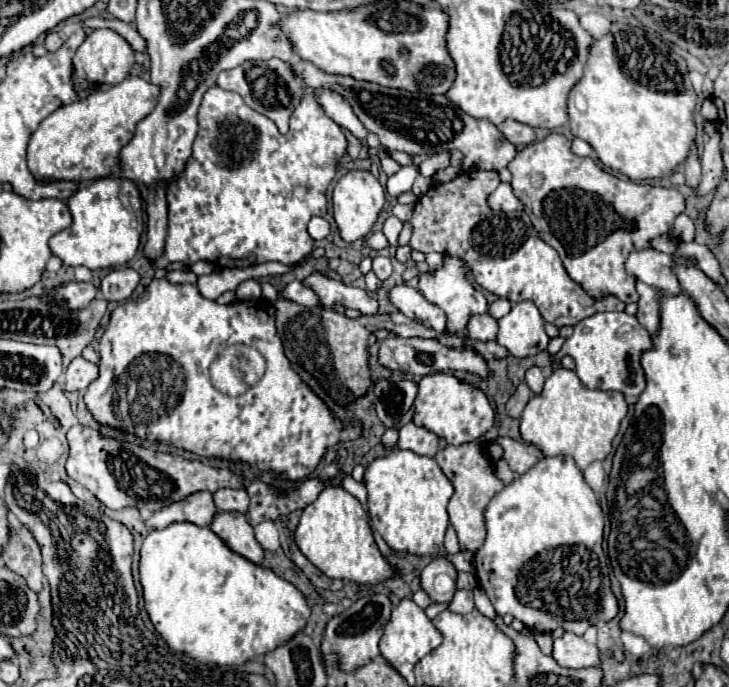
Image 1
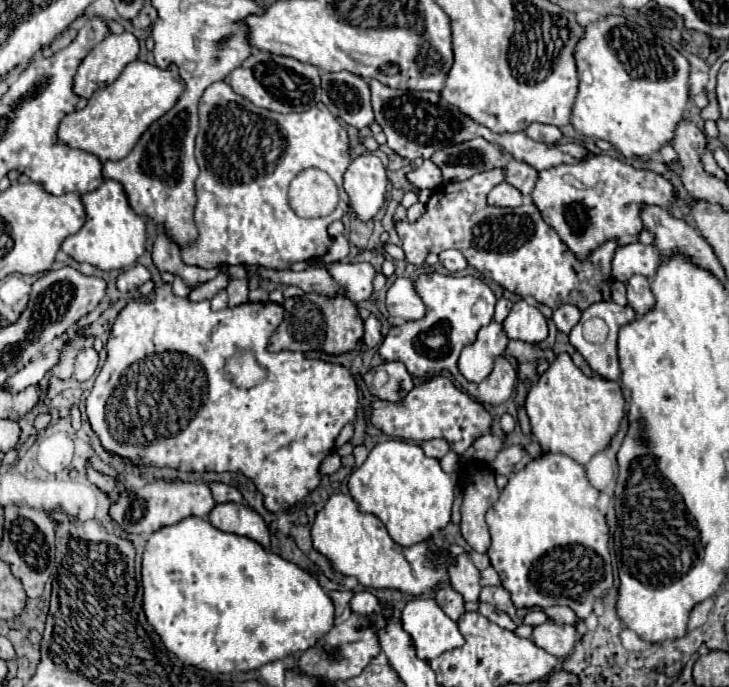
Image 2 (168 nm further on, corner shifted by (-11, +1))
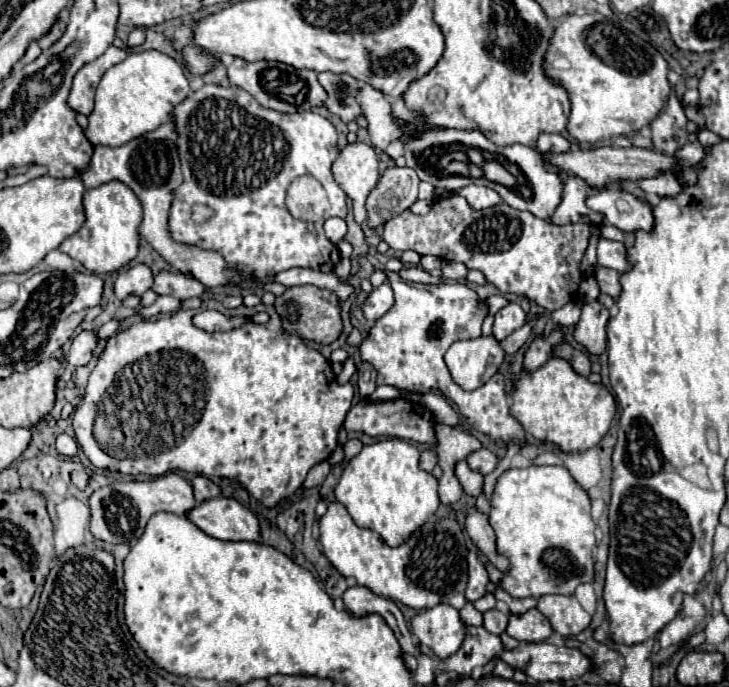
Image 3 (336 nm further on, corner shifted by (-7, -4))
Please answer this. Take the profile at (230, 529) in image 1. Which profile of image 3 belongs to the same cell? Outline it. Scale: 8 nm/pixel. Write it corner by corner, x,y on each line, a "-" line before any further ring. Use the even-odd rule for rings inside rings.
215,497
199,503
187,517
207,535
225,541
259,541
257,517
231,497

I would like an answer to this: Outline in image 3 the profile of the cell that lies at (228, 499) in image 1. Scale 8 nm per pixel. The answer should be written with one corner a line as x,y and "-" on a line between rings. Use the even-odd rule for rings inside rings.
197,475
191,481
191,487
193,487
193,495
195,495
195,501
197,503
201,503
203,499
207,501
207,499
213,499
213,497
219,497
221,495
219,487
213,481
209,481
207,477
203,477
203,475

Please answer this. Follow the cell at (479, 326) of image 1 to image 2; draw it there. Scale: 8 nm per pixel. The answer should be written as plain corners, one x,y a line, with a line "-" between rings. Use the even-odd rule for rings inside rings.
499,322
483,326
477,334
477,340
471,346
463,348
459,356
459,372
471,382
481,382
483,378
489,376
493,360
505,354
507,342
509,338

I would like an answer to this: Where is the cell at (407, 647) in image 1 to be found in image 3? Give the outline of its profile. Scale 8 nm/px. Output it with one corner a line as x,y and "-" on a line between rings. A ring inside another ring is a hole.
443,603
417,613
411,621
411,627
419,637
421,647
427,647
439,659
447,659
457,653
467,629
459,617
459,611

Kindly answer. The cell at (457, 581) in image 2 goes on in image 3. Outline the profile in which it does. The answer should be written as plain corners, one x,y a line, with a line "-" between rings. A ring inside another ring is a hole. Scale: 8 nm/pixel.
469,553
467,561
469,561
469,583
467,583
465,597
467,597
467,601
473,603
473,601
477,601
479,597
483,597
487,593
489,575
487,575
487,569
485,569
485,565
479,559
477,553

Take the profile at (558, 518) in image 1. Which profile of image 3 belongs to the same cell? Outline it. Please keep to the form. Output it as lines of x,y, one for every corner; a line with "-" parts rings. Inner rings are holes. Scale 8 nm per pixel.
529,465
525,469
507,469
495,483
491,495
489,523
497,535
497,551
511,561
511,569
499,583
511,597
539,599
547,593
573,595
581,583
591,583
595,575
593,545
595,545
595,521
591,519
589,495
575,483
565,467
539,467

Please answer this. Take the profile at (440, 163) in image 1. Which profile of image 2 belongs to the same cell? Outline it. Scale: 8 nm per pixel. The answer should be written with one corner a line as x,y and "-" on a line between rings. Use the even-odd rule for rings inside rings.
423,160
423,164
419,168
415,168
413,172
409,172
407,178
417,188
435,190
443,184
443,174
439,172
439,168
435,168
435,164
431,164
431,160

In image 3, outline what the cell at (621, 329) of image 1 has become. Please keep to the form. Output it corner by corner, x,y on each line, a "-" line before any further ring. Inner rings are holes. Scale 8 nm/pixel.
589,301
583,305
581,319
575,329
575,339
585,345
589,353
605,351
605,327
609,317
609,311
599,301

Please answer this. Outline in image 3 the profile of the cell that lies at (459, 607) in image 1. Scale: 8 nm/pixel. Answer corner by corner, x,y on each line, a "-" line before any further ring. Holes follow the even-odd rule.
499,609
485,611
483,617
485,617
483,627
485,627
489,633
493,633
493,635
501,635
501,633
505,631
505,621
507,621
507,617
505,617
505,613
501,613

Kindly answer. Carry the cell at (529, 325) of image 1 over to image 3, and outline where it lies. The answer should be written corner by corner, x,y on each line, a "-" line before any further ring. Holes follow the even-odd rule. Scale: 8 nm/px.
509,303
503,309
495,313
495,323
493,323
493,335
497,341
509,337
515,329
525,325
525,311
521,309
519,303

